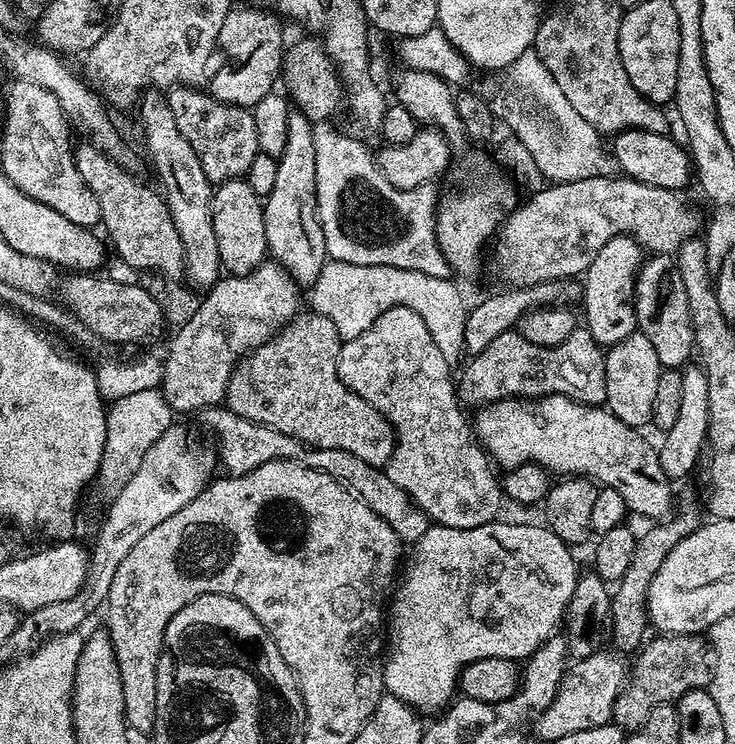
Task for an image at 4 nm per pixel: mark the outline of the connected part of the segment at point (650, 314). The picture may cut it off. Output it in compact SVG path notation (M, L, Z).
M652 254L641 263L636 276L635 302L637 329L650 338L650 346L654 346L658 354L661 369L683 369L694 356L692 311L686 298L686 286L682 286L682 274L671 255Z

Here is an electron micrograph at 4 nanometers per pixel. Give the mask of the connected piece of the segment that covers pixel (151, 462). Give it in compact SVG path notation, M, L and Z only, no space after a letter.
M179 426L166 429L157 438L150 450L146 450L130 482L126 482L126 486L122 486L122 490L111 497L112 505L109 506L108 513L96 532L96 545L90 548L88 576L74 602L63 609L64 616L52 616L54 612L51 607L27 613L28 628L24 622L20 622L14 630L16 644L20 644L20 648L25 648L29 653L34 648L32 640L39 641L45 634L73 632L79 629L79 624L87 618L88 612L94 611L99 604L101 607L107 601L110 582L114 582L114 570L122 566L122 558L126 558L126 554L130 554L136 543L141 538L146 538L146 534L150 534L150 530L154 530L158 522L166 522L170 514L178 514L182 506L186 506L203 488L208 487L214 476L212 467L217 467L218 464L213 449L208 448L203 448L198 441L191 440Z

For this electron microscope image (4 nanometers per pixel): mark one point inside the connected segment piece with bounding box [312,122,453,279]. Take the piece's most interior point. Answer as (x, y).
(366, 221)

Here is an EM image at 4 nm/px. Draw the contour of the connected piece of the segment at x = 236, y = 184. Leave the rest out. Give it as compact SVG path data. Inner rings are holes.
M247 179L225 180L212 194L214 238L218 238L221 269L229 276L249 275L269 255L262 198L254 194Z

